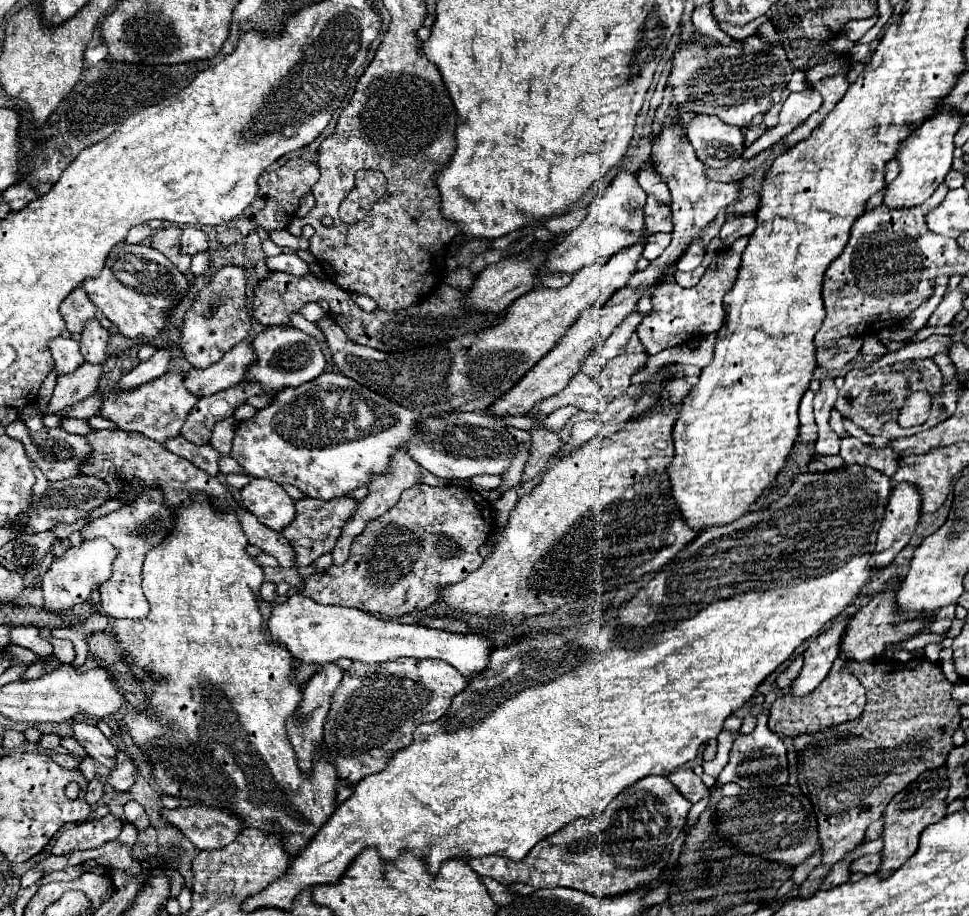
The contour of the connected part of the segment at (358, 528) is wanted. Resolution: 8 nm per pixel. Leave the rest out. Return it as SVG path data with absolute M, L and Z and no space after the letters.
M404 448L396 450L396 452L392 454L392 458L390 458L390 470L384 472L384 474L372 474L372 476L370 476L370 482L368 482L368 496L358 502L356 512L352 514L352 518L350 518L350 520L346 522L346 526L342 528L342 534L340 534L340 538L338 538L338 542L336 542L334 550L332 550L334 564L338 566L338 564L346 562L348 550L350 550L350 544L352 544L352 538L356 538L372 518L382 516L386 510L390 510L390 508L398 502L400 494L402 494L406 488L410 488L410 486L414 486L414 484L418 484L418 482L428 484L428 486L444 486L444 484L446 484L446 480L440 480L440 478L436 478L434 474L430 474L428 470L424 470L422 466L418 466L418 464L412 460L412 456L410 456Z

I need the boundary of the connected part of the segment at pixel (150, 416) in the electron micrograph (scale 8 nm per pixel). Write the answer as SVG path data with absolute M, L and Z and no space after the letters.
M176 370L176 372L166 372L162 378L156 378L154 382L148 382L148 386L140 386L138 390L114 394L112 388L106 388L104 390L106 400L102 406L102 416L116 422L118 428L122 428L122 430L142 432L144 436L166 446L166 442L170 438L180 436L180 430L182 430L190 410L198 402L198 396L190 394L182 386L182 378L184 378L184 372Z

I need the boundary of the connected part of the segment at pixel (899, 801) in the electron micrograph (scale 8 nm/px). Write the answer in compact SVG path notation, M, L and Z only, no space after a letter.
M938 768L938 770L928 770L924 774L918 776L916 782L908 784L902 792L898 792L890 804L886 806L882 818L884 822L884 830L882 830L882 840L884 840L884 848L882 848L882 868L876 872L878 878L888 878L890 872L894 872L902 860L908 860L918 846L918 836L920 832L938 822L940 818L944 818L946 814L946 806L944 806L944 798L948 794L948 774L946 768Z

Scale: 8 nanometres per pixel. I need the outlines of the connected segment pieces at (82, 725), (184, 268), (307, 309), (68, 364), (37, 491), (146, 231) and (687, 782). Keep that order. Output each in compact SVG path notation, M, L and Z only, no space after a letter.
M68 720L68 724L74 730L74 738L80 742L80 746L86 750L86 754L100 762L102 766L110 768L114 766L114 756L116 756L116 748L112 746L112 742L98 730L96 724L88 724L82 720Z
M166 226L166 228L160 228L152 234L152 240L150 240L150 246L158 252L162 252L174 266L178 266L178 270L182 274L186 274L190 270L190 260L192 256L190 254L182 254L180 252L180 238L182 238L182 228L178 226Z
M316 302L306 304L306 306L300 310L300 314L302 314L306 320L310 320L310 322L320 322L322 318L326 318L326 316L328 316L328 312L326 312L326 310L322 310Z
M54 338L54 342L50 342L50 352L54 356L58 376L72 374L84 362L78 342L72 338Z
M30 462L30 464L36 477L36 483L33 487L34 500L38 502L38 500L40 500L40 498L44 495L44 492L46 492L46 488L48 488L49 482L34 462Z
M140 224L140 226L134 226L128 236L126 236L126 242L128 244L140 244L144 242L146 238L150 238L150 228L146 224Z
M680 768L680 770L676 770L676 772L672 772L670 776L668 776L668 780L678 788L678 792L684 796L684 798L688 798L690 802L698 802L704 794L706 794L706 786L702 784L702 780L700 780L700 776L696 776L692 770L688 770L688 768Z

